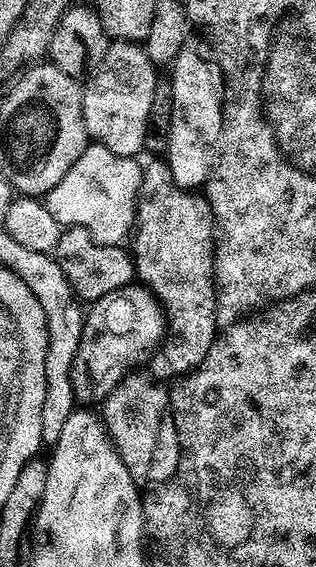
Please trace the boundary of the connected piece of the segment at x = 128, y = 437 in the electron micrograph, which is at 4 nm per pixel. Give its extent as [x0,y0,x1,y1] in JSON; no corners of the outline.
[102,373,170,484]

